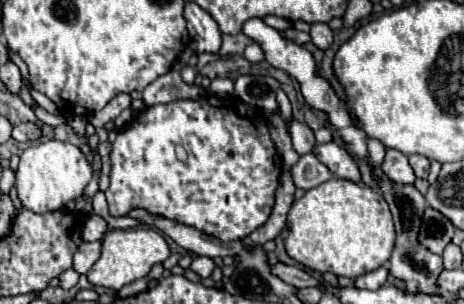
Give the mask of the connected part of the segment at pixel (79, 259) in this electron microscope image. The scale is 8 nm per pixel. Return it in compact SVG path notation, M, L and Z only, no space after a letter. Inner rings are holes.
M95 241L95 243L83 243L77 251L75 251L75 257L73 257L73 269L77 273L87 273L93 263L99 259L101 255L101 241Z

